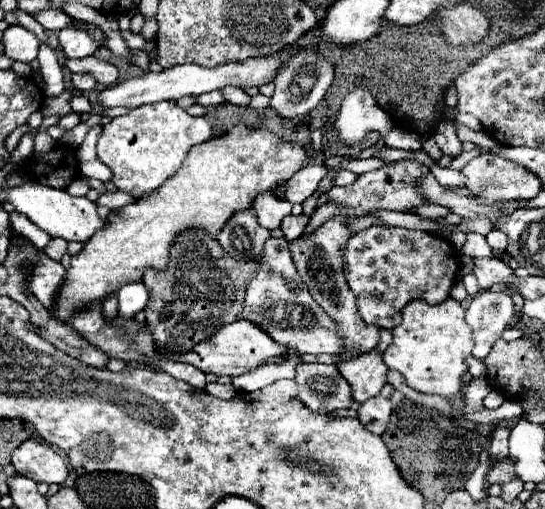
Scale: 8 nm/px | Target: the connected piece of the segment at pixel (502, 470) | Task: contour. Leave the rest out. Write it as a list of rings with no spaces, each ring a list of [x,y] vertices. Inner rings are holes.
[[[506,457],[500,465],[490,467],[490,471],[486,475],[486,481],[484,481],[484,489],[488,489],[492,483],[500,483],[502,485],[502,483],[508,483],[512,479],[516,479],[516,475],[514,475],[514,461],[510,457]]]

